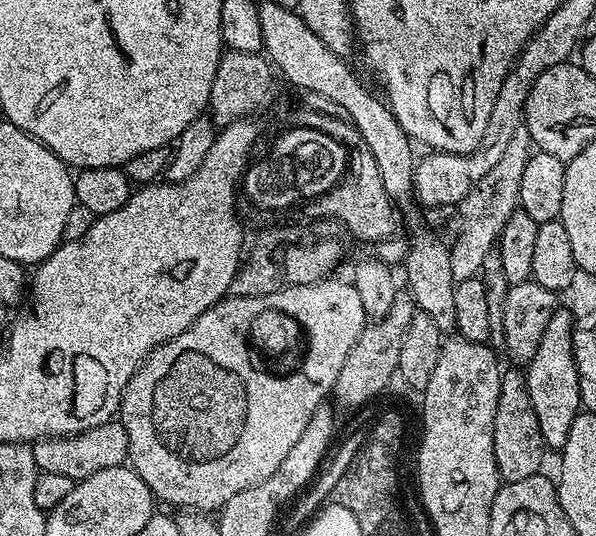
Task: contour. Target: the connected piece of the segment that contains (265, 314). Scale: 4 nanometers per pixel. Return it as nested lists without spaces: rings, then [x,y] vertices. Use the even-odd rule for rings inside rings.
[[[327,277],[312,284],[294,284],[282,286],[274,293],[265,296],[234,296],[225,297],[215,303],[206,313],[202,313],[178,337],[167,339],[165,343],[150,351],[144,359],[144,364],[130,377],[120,398],[118,421],[126,429],[128,438],[128,458],[132,470],[146,481],[157,500],[164,503],[173,503],[176,509],[191,509],[196,513],[216,513],[221,507],[234,497],[234,493],[242,493],[242,489],[250,489],[266,477],[270,477],[286,461],[286,453],[298,445],[298,437],[302,437],[306,425],[310,425],[310,417],[333,394],[333,387],[338,381],[338,373],[346,362],[347,354],[353,349],[359,335],[366,326],[366,316],[362,307],[362,298],[351,281]]]

